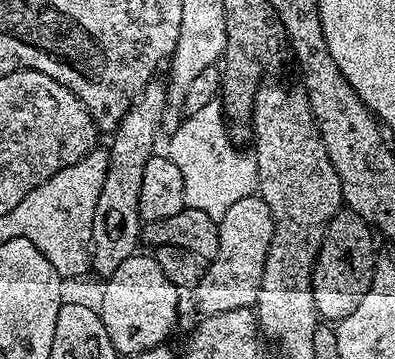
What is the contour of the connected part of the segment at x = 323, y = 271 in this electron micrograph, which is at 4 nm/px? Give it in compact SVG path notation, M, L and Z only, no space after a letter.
M347 209L341 211L328 222L324 240L316 263L312 267L312 292L316 314L324 321L339 321L350 317L362 297L372 287L372 274L376 268L378 252L372 244L373 228L358 213Z

